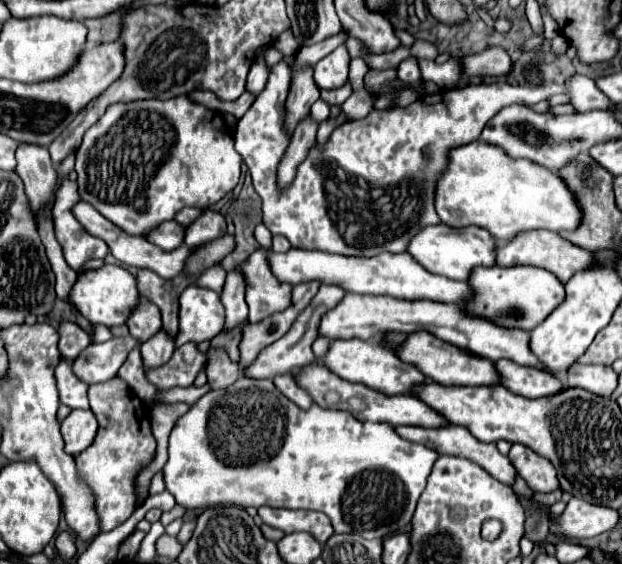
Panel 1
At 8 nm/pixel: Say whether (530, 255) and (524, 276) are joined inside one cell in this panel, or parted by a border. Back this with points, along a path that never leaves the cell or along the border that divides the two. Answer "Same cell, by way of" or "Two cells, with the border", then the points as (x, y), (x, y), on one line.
Two cells, with the border (496, 264), (502, 267), (518, 265), (541, 267), (556, 275), (564, 284)

